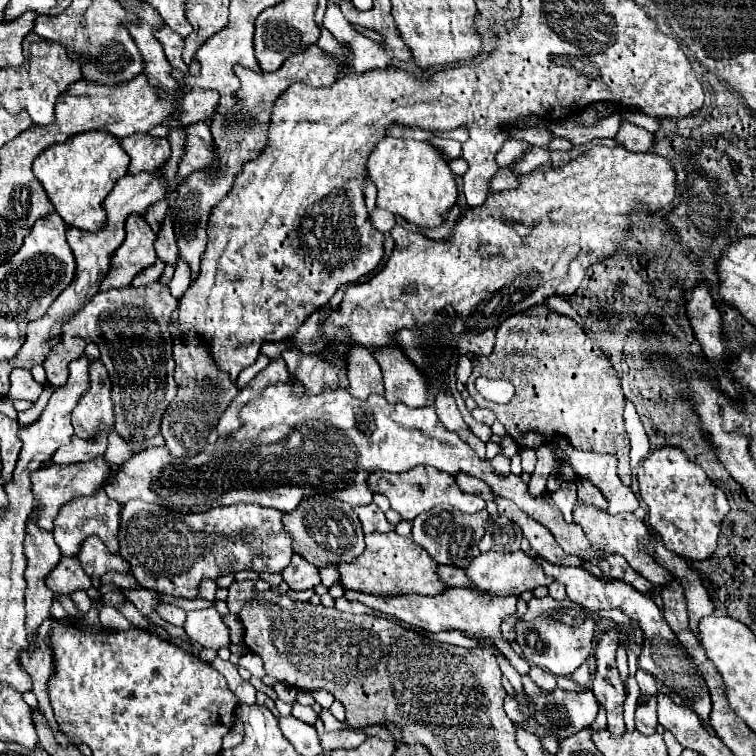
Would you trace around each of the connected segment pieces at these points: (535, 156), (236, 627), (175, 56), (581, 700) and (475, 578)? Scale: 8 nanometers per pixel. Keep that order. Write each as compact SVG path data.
M533 147L520 161L514 163L510 168L516 174L526 174L543 164L549 163L549 161L550 153L548 150L541 147Z
M227 614L227 616L225 616L225 622L227 622L229 628L231 628L231 642L233 642L233 644L241 644L241 642L243 642L243 624L241 624L239 616Z
M165 26L165 28L161 28L157 32L157 40L163 44L163 50L165 50L165 56L167 56L169 64L173 68L181 70L181 72L189 72L187 64L181 58L181 54L183 54L183 38L177 32L173 32L169 26Z
M521 676L523 688L527 688L525 692L527 692L527 696L531 698L531 702L535 704L533 720L537 720L537 724L541 724L545 730L549 730L549 732L553 730L553 734L555 734L557 738L569 738L569 736L573 736L573 734L577 734L579 730L583 730L583 728L587 728L587 726L593 724L593 720L595 720L595 716L597 716L599 704L597 704L597 700L595 700L595 696L593 696L591 690L583 690L583 692L567 692L567 690L561 690L561 688L555 690L555 678L551 676L549 690L553 690L553 692L545 692L545 690L541 690L541 688L537 688L537 686L529 686L529 684L527 684L529 680L531 680L531 678Z
M521 550L509 554L501 554L501 552L479 554L477 558L471 560L465 572L471 580L471 586L481 592L487 592L489 596L519 596L525 590L533 590L537 586L549 586L553 582L553 578L543 572L541 564L537 564L533 556L527 556Z

